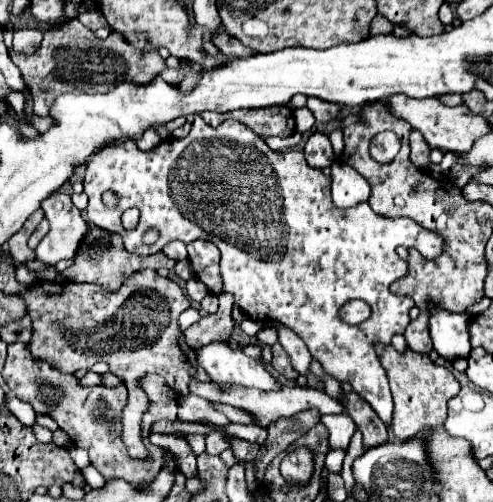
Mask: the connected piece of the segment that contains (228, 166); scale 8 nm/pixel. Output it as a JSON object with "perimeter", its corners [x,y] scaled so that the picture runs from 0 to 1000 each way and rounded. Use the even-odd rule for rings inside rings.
{"perimeter":[[[396,229],[387,261],[371,277],[335,277],[306,301],[286,301],[270,281],[254,281],[249,289],[217,297],[217,305],[201,305],[201,313],[181,321],[168,369],[181,392],[181,408],[172,416],[176,440],[209,460],[258,468],[249,488],[262,504],[310,508],[355,476],[416,476],[436,484],[448,500],[452,580],[469,584],[477,604],[509,635],[550,635],[586,647],[619,679],[627,703],[651,723],[667,751],[688,763],[712,763],[761,823],[781,843],[793,843],[797,799],[789,755],[769,707],[761,703],[761,687],[789,687],[801,663],[817,663],[834,639],[830,620],[842,608],[834,592],[801,592],[789,580],[789,568],[826,540],[822,520],[805,508],[805,492],[842,492],[854,508],[878,516],[899,492],[899,476],[886,464],[842,448],[826,432],[801,432],[809,440],[797,452],[797,432],[765,428],[748,404],[728,404],[708,416],[680,412],[671,400],[671,357],[655,349],[651,337],[627,333],[611,301],[554,301],[525,269],[509,265],[501,249],[477,237],[460,237],[444,253],[424,253],[404,229]],[[213,380],[229,380],[237,388],[237,408],[225,416],[205,400]],[[262,412],[278,412],[286,420],[286,436],[266,460],[245,448],[245,428]],[[302,452],[318,452],[327,460],[310,492],[298,492],[286,480]],[[716,596],[732,596],[753,612],[753,631],[720,651],[696,643],[688,631],[688,616]]]}

